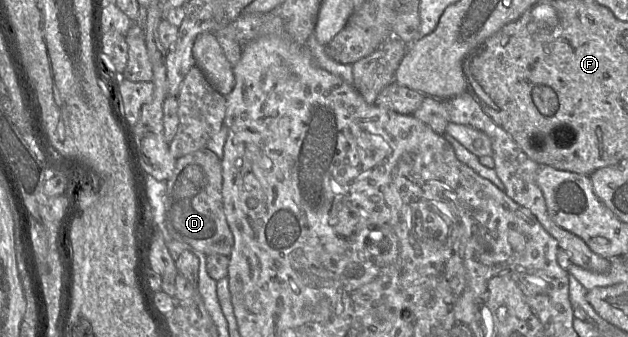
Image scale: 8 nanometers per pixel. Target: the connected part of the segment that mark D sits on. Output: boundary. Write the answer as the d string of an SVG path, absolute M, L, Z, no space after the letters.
M207 147L176 160L173 174L166 181L164 221L170 236L204 255L229 257L234 245L223 208L221 159Z

